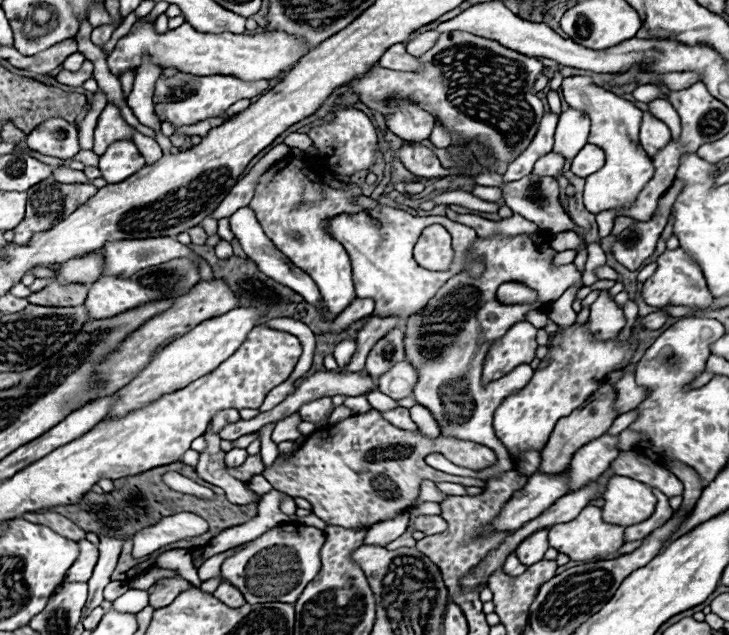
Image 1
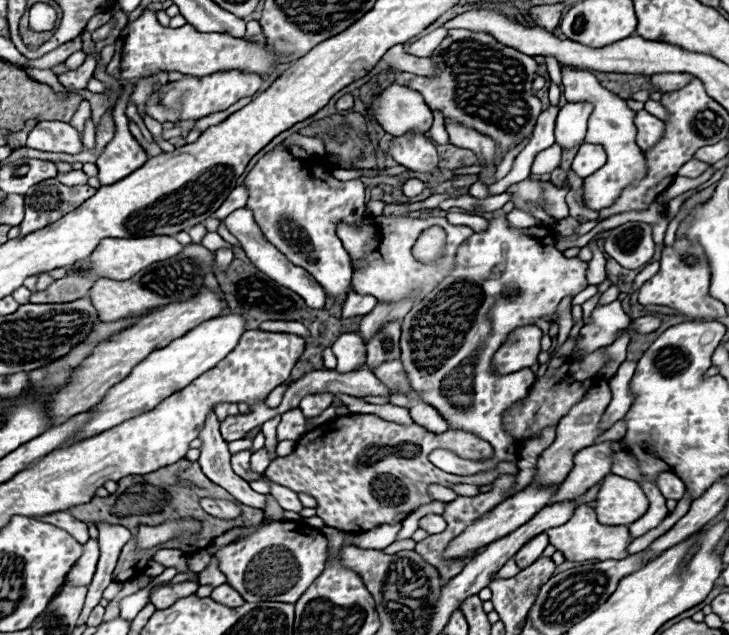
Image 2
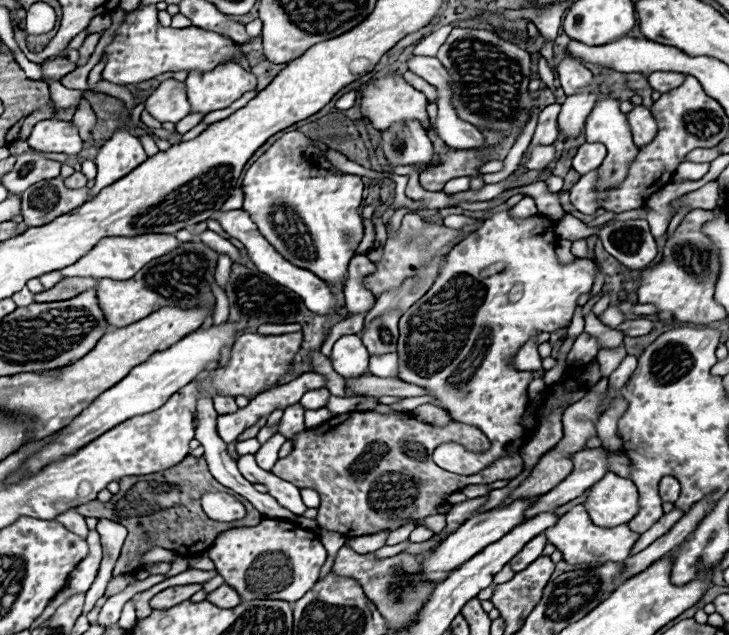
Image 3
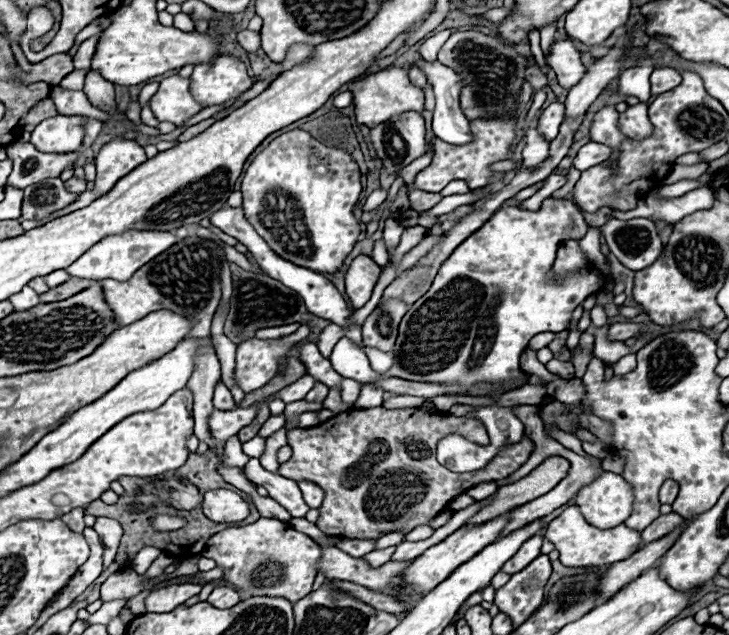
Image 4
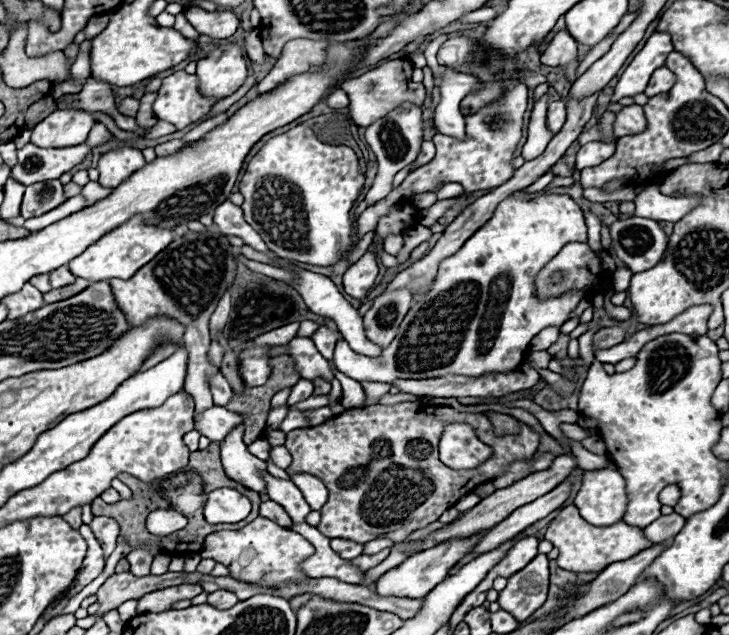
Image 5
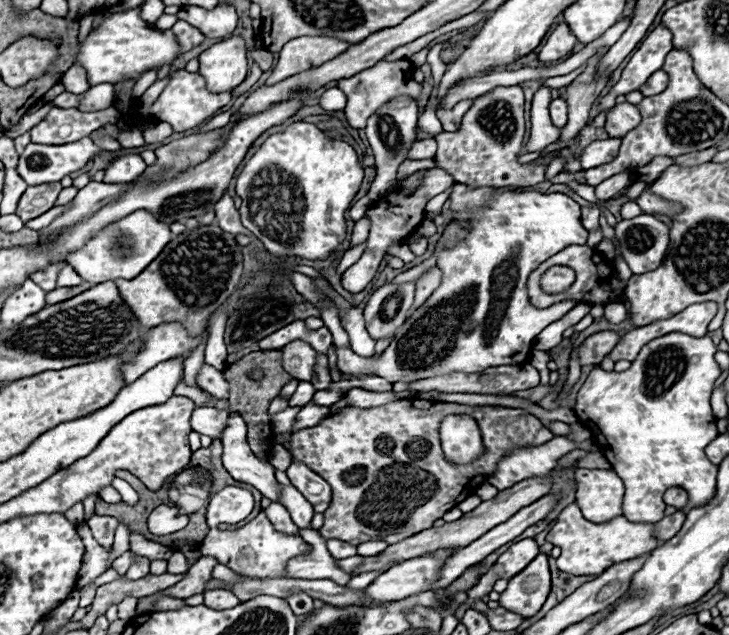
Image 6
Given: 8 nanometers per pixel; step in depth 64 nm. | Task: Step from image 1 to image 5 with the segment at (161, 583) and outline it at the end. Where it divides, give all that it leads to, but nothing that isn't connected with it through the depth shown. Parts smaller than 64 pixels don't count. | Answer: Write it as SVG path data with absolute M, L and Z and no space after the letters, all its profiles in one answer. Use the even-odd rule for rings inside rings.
M180 584L180 586L170 586L170 588L162 588L162 590L144 594L138 600L138 614L142 614L142 612L166 612L172 608L174 602L192 600L200 592L202 592L202 588L198 584Z

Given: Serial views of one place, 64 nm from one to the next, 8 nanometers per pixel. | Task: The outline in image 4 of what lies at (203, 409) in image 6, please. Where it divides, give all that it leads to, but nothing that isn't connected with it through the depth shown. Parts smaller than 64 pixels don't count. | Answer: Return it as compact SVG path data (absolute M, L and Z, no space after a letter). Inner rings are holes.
M254 406L236 408L236 410L230 410L230 412L214 410L212 416L210 416L212 436L220 442L226 442L232 436L236 436L244 426L248 426L252 420L254 420Z

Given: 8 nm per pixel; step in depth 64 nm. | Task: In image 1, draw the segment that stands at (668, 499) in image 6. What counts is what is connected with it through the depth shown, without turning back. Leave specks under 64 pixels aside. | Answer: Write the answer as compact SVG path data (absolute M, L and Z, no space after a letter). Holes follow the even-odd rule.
M632 450L620 452L620 456L612 462L612 470L618 476L628 476L628 478L644 482L652 488L658 488L668 498L682 496L682 492L684 492L682 482L672 472L668 472L666 468L654 464L652 460L648 460L644 456L638 456Z

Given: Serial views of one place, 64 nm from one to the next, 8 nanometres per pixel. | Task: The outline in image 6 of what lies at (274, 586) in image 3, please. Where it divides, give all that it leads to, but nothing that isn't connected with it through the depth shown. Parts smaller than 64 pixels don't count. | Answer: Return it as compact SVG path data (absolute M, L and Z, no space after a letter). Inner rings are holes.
M260 512L252 522L238 530L210 530L206 540L200 544L202 556L212 556L220 564L232 568L236 574L246 578L282 578L286 576L286 562L290 558L302 556L308 552L308 544L300 536L290 536L278 532L272 522Z

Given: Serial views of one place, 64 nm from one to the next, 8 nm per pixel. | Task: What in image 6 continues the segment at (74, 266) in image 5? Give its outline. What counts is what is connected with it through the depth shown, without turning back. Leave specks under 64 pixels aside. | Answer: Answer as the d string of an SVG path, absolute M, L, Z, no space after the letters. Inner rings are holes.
M132 212L130 216L110 224L110 228L104 228L104 232L98 232L98 236L94 236L94 240L90 240L84 248L72 252L66 262L92 284L118 278L132 280L138 276L138 272L142 272L142 268L146 268L146 264L150 264L150 260L154 260L164 250L170 240L170 228L166 224L158 224L150 212Z

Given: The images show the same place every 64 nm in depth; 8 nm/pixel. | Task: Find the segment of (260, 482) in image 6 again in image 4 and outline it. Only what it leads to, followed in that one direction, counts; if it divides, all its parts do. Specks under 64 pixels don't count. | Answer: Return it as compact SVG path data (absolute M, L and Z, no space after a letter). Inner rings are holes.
M236 436L224 444L224 460L226 460L226 464L234 464L238 468L242 468L242 464L246 464L248 456L242 452L240 446L242 446L242 442Z

